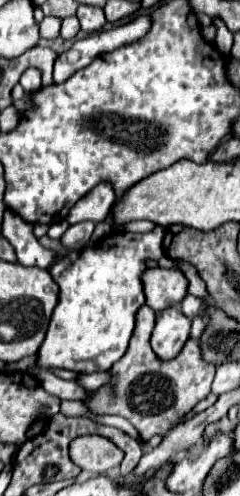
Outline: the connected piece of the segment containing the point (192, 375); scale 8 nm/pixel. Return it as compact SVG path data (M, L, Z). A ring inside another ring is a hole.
M146 304L138 310L136 328L128 346L128 352L112 364L108 370L112 378L112 396L104 396L104 386L98 390L90 390L84 406L96 414L118 414L126 418L140 434L142 442L148 442L154 434L166 434L178 420L192 410L192 406L204 400L210 394L210 386L214 380L214 364L206 364L198 352L198 342L188 340L184 350L170 362L156 360L156 354L150 348L150 334L156 324L156 312Z

